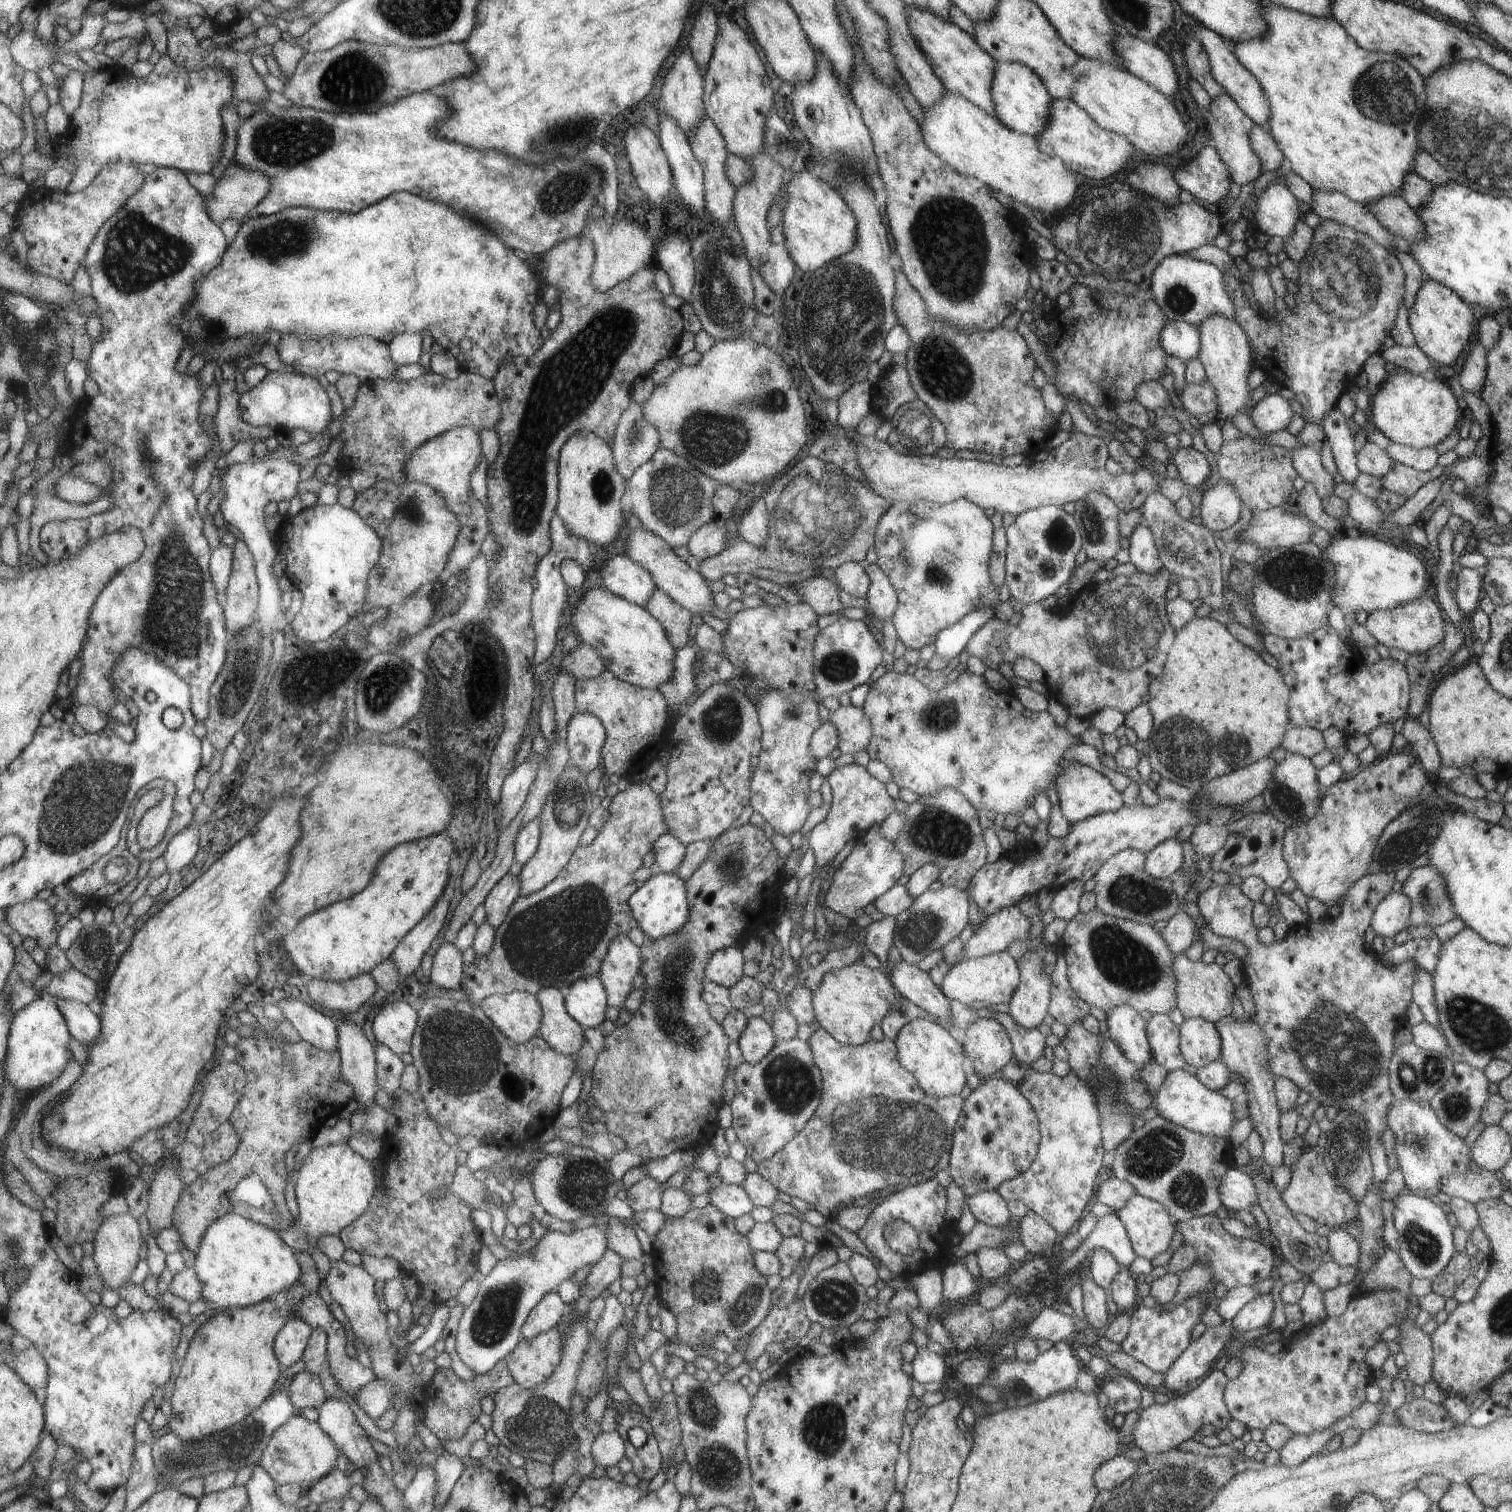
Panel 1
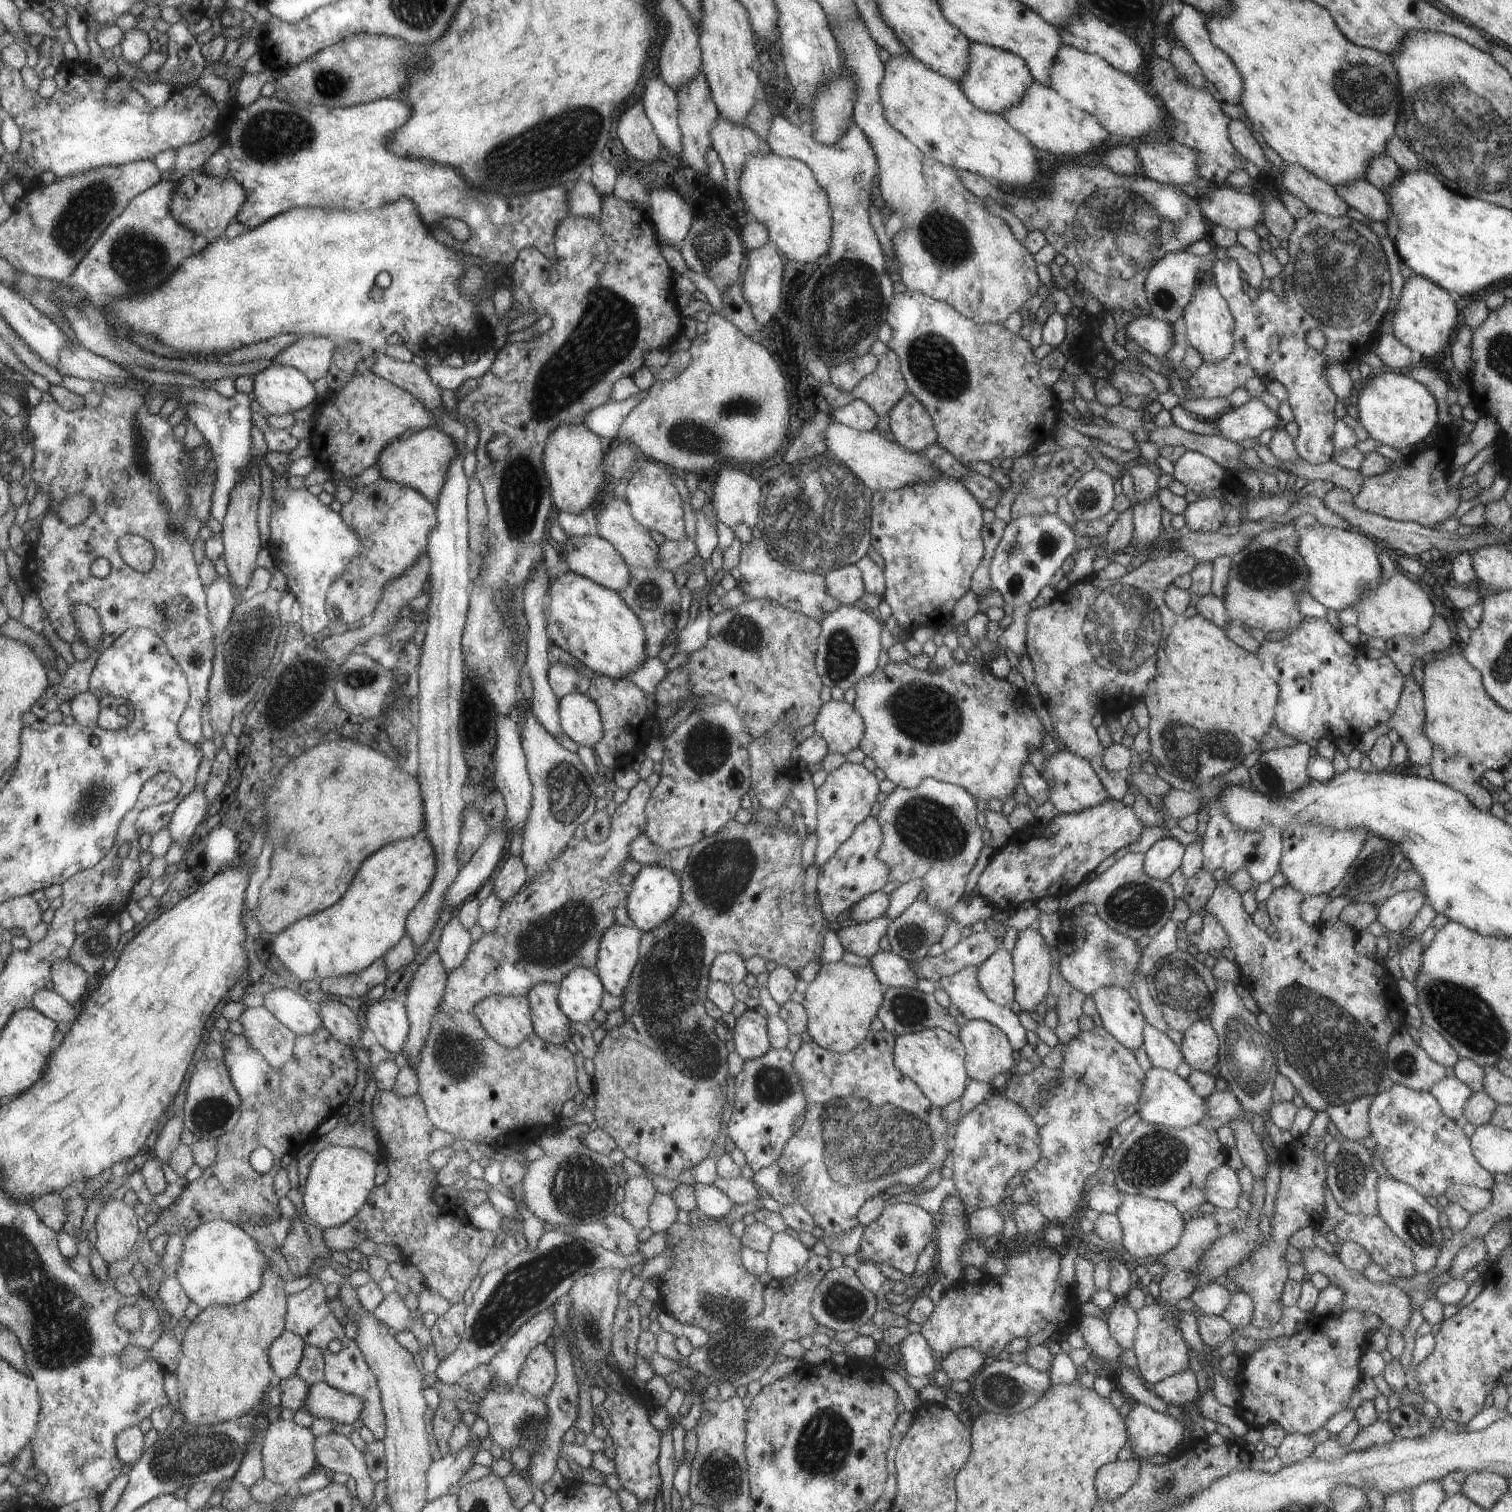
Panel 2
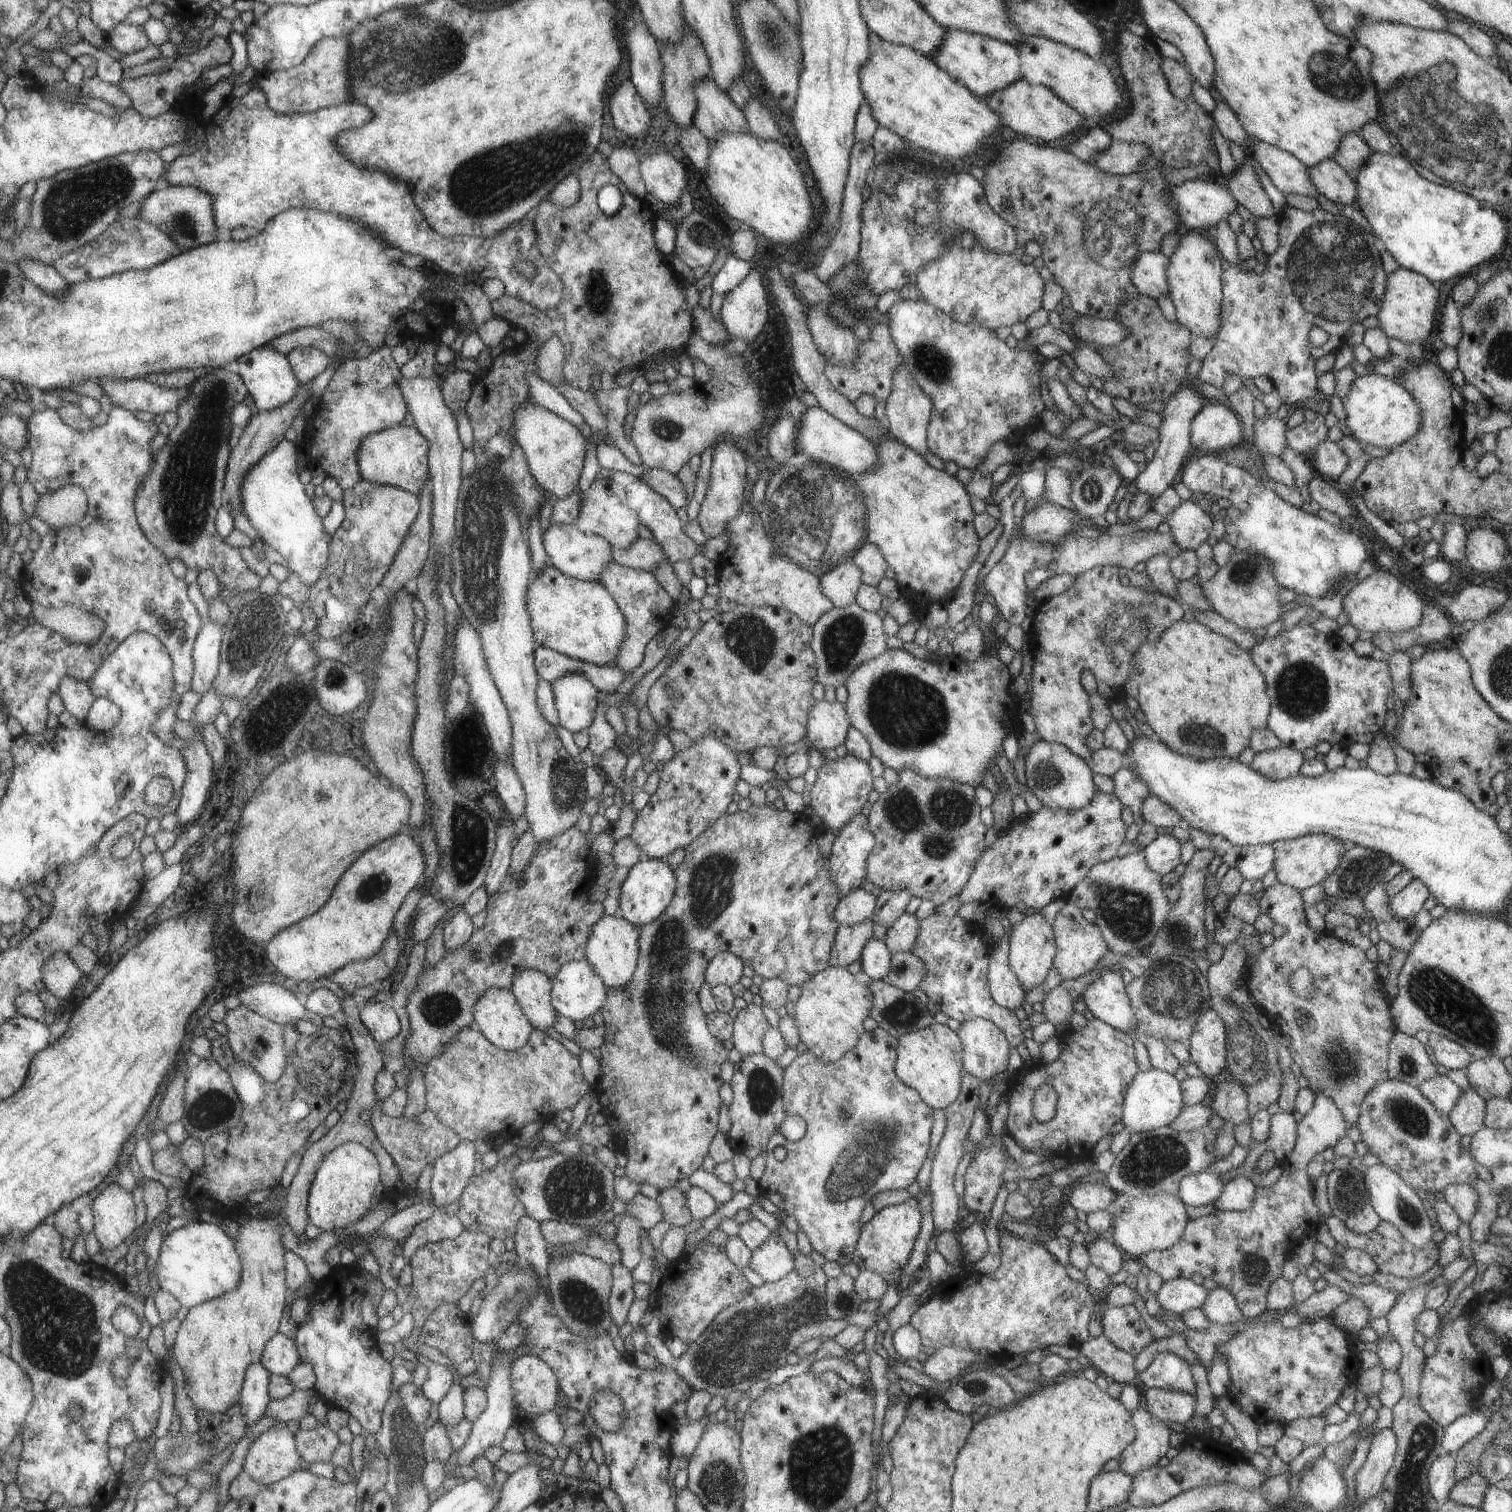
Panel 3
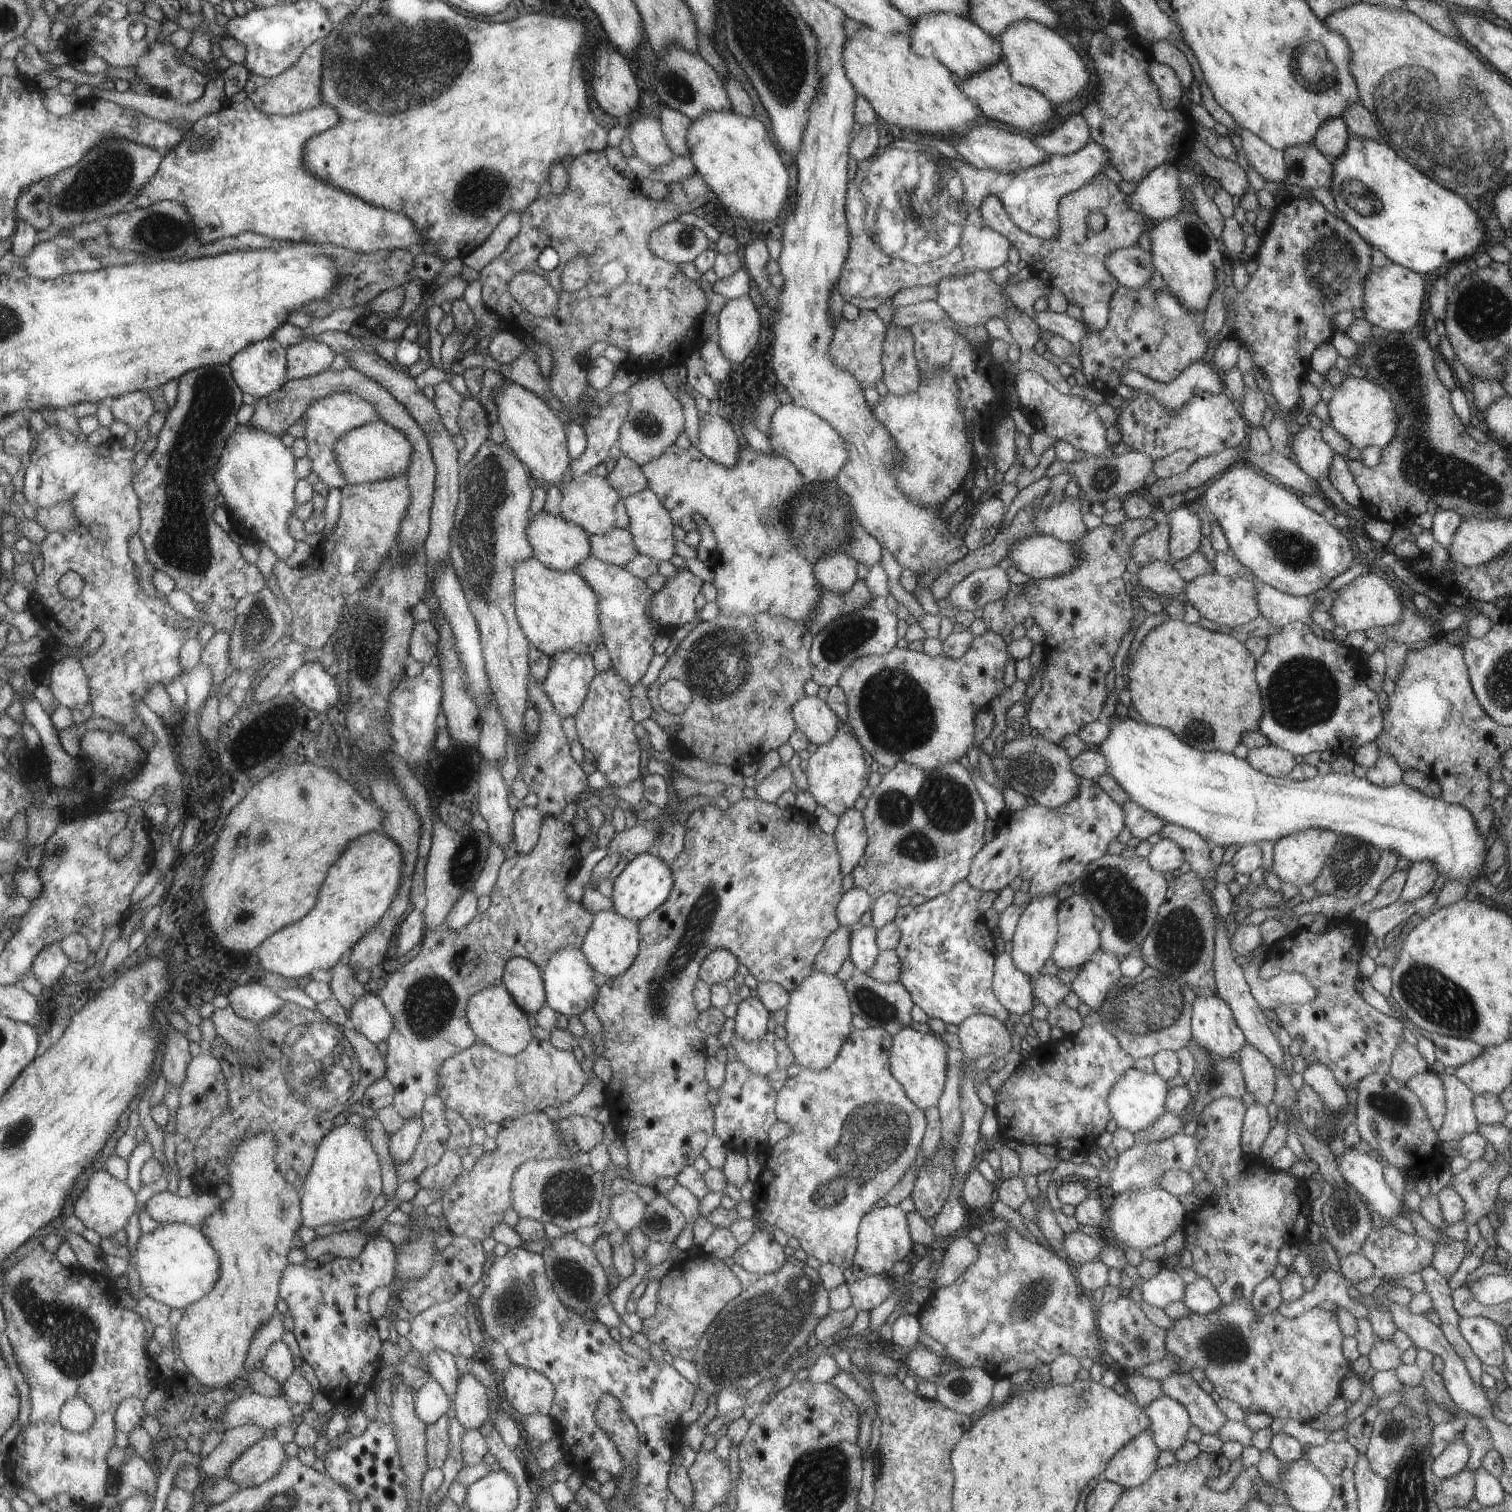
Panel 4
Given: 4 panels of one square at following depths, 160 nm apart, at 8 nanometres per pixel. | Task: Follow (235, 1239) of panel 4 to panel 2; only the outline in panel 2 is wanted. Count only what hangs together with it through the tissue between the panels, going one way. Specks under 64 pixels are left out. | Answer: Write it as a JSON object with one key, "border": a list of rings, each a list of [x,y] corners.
{"border":[[[274,1265],[264,1272],[263,1286],[260,1290],[248,1299],[236,1305],[215,1305],[200,1311],[185,1330],[180,1363],[173,1377],[185,1422],[209,1426],[231,1421],[251,1412],[261,1404],[260,1400],[268,1386],[277,1381],[270,1358],[270,1348],[285,1332],[287,1311],[288,1295],[285,1292],[285,1280],[281,1278]]]}

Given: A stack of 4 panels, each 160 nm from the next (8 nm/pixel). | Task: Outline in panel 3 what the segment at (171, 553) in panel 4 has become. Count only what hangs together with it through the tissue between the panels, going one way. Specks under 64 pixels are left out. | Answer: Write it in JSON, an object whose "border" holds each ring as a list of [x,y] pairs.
{"border":[[[223,368],[203,371],[189,388],[191,396],[179,405],[176,425],[167,435],[168,441],[156,451],[156,463],[140,484],[136,511],[148,539],[169,560],[180,558],[187,568],[198,572],[211,570],[218,578],[220,597],[233,608],[241,595],[258,589],[264,579],[249,570],[241,552],[225,542],[216,525],[227,494],[226,474],[234,429],[232,412],[250,392],[239,373]]]}

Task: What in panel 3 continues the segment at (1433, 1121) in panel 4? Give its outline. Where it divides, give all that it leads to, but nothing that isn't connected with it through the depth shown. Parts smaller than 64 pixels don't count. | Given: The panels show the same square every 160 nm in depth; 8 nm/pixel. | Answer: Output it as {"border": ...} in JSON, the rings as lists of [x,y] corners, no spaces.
{"border":[[[1435,1075],[1424,1080],[1418,1087],[1419,1092],[1436,1108],[1439,1114],[1447,1115],[1460,1088],[1446,1075]]]}

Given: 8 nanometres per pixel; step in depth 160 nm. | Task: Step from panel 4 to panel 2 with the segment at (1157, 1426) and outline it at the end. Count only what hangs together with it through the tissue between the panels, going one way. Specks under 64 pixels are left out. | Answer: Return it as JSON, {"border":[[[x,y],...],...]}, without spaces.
{"border":[[[1187,1368],[1180,1373],[1165,1377],[1159,1383],[1155,1383],[1150,1389],[1155,1396],[1161,1398],[1166,1404],[1181,1408],[1185,1402],[1191,1402],[1198,1396],[1198,1386],[1194,1372]]]}

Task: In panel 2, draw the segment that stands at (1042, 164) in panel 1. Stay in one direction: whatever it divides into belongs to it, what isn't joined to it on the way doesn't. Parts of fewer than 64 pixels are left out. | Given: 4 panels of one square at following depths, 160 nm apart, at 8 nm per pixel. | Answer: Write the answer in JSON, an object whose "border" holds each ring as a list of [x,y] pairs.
{"border":[[[891,55],[883,65],[884,78],[879,89],[880,100],[884,107],[884,116],[888,123],[896,129],[897,132],[900,132],[907,138],[907,140],[911,141],[923,156],[929,157],[931,160],[936,160],[951,169],[958,168],[959,170],[967,170],[967,172],[979,174],[983,179],[991,180],[991,178],[995,178],[995,180],[997,180],[1004,188],[1007,184],[1009,184],[1009,186],[1026,186],[1027,188],[1030,187],[1031,190],[1037,186],[1037,174],[1039,174],[1039,168],[1037,168],[1037,162],[1031,162],[1031,160],[1035,160],[1035,154],[1033,154],[1031,143],[1027,140],[1026,136],[1018,133],[1016,129],[1001,116],[1001,114],[985,112],[978,109],[976,105],[965,96],[965,93],[961,90],[957,81],[951,80],[949,77],[941,76],[940,73],[936,73],[930,69],[928,65],[924,65],[921,61],[918,61],[911,55]]]}

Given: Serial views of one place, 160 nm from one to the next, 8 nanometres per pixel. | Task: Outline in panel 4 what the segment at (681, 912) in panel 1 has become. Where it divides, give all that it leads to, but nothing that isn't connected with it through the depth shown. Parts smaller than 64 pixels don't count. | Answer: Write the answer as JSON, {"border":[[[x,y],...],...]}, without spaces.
{"border":[[[645,853],[630,857],[628,866],[614,880],[612,900],[616,912],[637,922],[641,922],[649,914],[653,914],[665,904],[665,900],[672,893],[671,874],[672,872],[669,872],[665,862],[653,854]]]}

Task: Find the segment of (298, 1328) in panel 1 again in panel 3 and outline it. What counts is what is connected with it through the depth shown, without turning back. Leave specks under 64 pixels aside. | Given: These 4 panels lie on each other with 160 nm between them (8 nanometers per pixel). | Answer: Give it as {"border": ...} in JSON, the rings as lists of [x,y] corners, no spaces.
{"border":[[[277,1333],[267,1344],[263,1363],[271,1374],[289,1376],[303,1362],[296,1340]]]}

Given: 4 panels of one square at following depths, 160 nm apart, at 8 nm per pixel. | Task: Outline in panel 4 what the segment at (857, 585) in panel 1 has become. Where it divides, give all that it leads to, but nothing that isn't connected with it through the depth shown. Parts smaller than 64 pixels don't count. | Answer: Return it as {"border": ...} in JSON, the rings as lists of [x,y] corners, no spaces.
{"border":[[[842,550],[827,556],[821,556],[813,562],[814,578],[822,590],[833,594],[845,594],[856,583],[856,568],[858,563]]]}

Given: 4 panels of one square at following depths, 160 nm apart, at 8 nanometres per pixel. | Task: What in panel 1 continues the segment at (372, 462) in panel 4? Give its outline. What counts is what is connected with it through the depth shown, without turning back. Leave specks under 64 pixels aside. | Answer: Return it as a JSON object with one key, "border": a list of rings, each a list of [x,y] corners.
{"border":[[[458,427],[444,435],[435,436],[427,444],[423,444],[419,450],[413,452],[411,462],[407,464],[407,472],[410,481],[429,484],[443,492],[445,500],[449,502],[449,508],[461,518],[473,514],[473,472],[485,458],[481,450],[481,438],[479,431],[471,427]]]}

